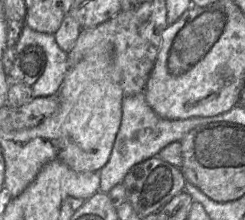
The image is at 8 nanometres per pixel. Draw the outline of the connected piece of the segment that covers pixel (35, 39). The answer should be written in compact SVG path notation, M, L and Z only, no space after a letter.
M25 24L17 42L20 42L19 52L28 45L39 45L47 55L42 75L31 86L34 98L58 94L67 73L68 64L67 53L57 44L55 35L35 31Z

